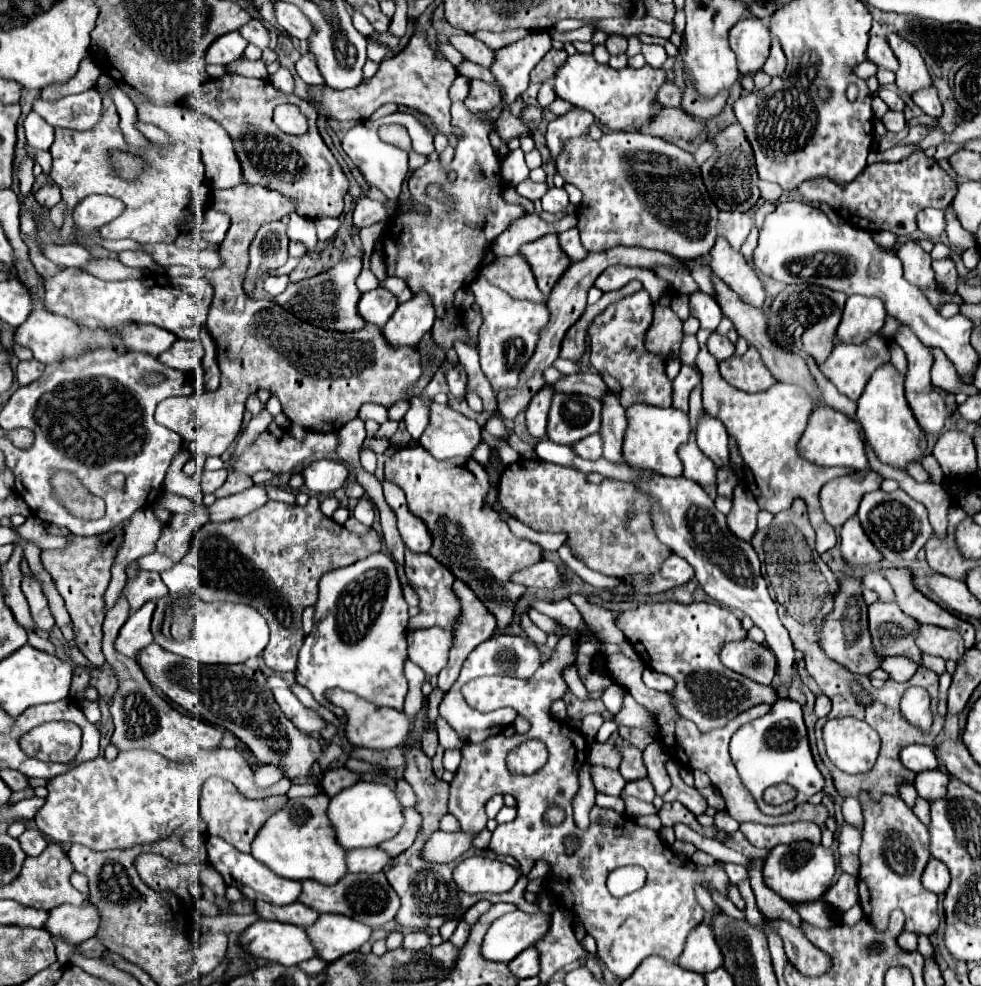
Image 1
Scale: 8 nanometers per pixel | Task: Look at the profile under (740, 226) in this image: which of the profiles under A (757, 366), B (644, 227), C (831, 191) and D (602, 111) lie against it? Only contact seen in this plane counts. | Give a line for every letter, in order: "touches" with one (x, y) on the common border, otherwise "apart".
A: apart
B: touches (716, 223)
C: apart
D: apart

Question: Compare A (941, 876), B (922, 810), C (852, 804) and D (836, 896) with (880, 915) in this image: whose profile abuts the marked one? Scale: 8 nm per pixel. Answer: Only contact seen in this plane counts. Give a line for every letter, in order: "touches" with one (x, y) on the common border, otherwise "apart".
A: touches (922, 881)
B: touches (919, 818)
C: touches (862, 812)
D: touches (856, 888)

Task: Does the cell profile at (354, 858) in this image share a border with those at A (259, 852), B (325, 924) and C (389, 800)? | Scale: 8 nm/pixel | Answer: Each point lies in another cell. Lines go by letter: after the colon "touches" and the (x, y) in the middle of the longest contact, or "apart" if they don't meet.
A: touches (345, 862)
B: apart
C: touches (362, 847)

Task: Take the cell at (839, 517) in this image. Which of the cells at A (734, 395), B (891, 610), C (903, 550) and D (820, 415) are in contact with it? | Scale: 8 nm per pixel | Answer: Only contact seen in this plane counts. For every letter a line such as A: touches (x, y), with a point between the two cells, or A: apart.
A: touches (820, 501)
B: apart
C: touches (863, 496)
D: touches (861, 469)

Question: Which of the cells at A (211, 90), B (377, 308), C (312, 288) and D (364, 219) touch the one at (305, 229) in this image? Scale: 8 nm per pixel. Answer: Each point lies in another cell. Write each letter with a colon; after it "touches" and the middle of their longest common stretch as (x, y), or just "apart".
A: touches (304, 217)
B: apart
C: apart
D: apart

